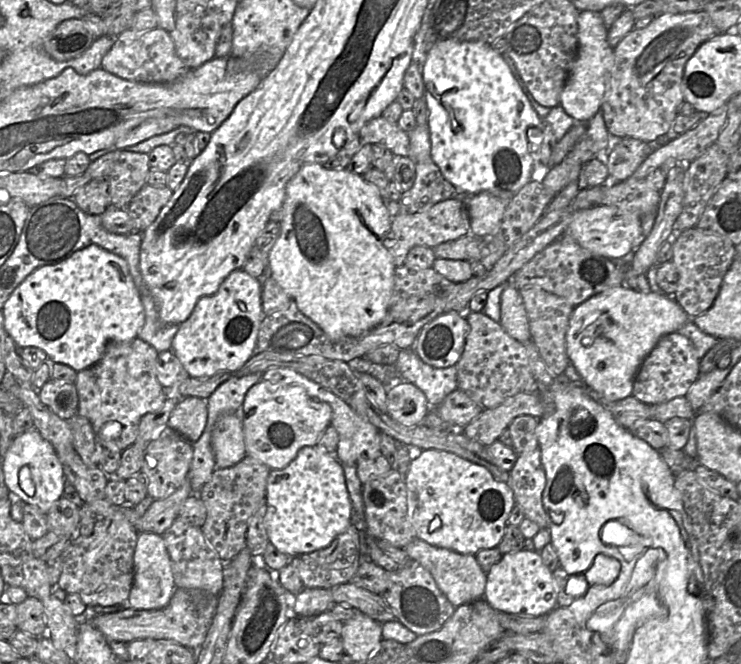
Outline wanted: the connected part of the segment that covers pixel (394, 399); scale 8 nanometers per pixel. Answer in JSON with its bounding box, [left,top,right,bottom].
[387,381,429,426]

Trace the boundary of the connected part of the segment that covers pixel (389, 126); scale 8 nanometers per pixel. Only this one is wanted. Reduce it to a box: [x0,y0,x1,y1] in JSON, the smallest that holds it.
[359,116,410,156]

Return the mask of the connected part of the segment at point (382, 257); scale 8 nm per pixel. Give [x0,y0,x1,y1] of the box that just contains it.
[268,163,396,339]

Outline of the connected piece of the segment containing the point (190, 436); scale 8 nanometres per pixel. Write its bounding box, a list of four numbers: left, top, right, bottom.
[167,396,207,443]

